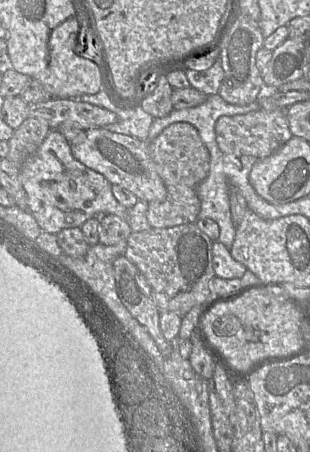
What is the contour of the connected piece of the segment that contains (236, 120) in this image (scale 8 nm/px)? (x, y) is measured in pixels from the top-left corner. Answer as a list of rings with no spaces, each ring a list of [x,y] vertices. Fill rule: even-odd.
[[[260,108],[246,114],[222,116],[216,122],[215,133],[216,142],[224,154],[237,157],[249,155],[258,159],[270,156],[293,137],[286,109],[267,111]]]

